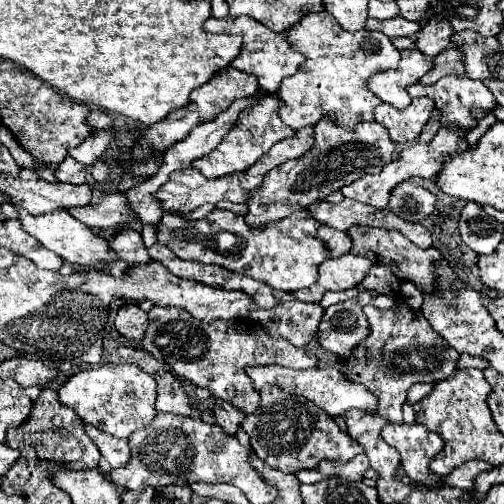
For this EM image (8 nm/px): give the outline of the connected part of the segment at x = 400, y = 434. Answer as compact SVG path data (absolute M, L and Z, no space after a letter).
M388 424L382 430L382 438L400 452L402 466L412 480L424 486L434 486L434 482L440 480L440 476L428 470L428 462L444 446L438 434L426 430L420 424Z

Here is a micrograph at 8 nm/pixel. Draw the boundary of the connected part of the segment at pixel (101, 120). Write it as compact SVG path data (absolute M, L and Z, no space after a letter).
M92 110L88 114L88 122L90 122L90 128L94 130L102 130L102 128L110 128L112 122L114 122L114 116L104 112L104 110Z

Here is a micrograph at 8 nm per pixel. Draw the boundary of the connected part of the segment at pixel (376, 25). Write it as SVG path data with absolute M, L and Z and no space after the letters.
M402 16L390 18L390 20L376 20L376 18L368 18L366 20L366 28L368 30L380 30L386 36L394 38L394 36L412 36L416 30L420 30L422 26L418 22L408 22Z

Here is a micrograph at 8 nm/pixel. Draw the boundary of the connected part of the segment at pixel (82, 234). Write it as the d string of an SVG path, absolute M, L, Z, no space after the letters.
M16 206L16 210L20 214L18 220L22 222L22 228L30 236L34 236L38 242L42 242L42 246L46 246L48 250L52 250L54 254L58 254L64 262L92 266L92 264L102 262L102 260L116 260L116 254L106 244L106 240L94 236L86 224L74 220L70 214L64 214L60 210L60 212L52 212L52 214L40 214L38 218L34 218L32 214L26 214L26 210L22 210L20 206Z

